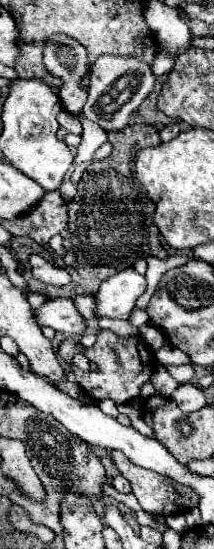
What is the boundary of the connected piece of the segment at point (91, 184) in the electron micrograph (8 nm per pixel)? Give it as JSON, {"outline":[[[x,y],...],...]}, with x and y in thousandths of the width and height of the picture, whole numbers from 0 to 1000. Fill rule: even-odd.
{"outline":[[[621,228],[575,239],[509,242],[509,257],[528,260],[519,286],[481,293],[444,293],[388,315],[388,326],[360,337],[350,377],[360,384],[322,384],[313,421],[332,428],[341,450],[360,457],[360,486],[341,490],[332,515],[294,526],[192,526],[220,541],[350,541],[350,537],[444,537],[472,512],[537,501],[537,490],[621,486],[640,472],[743,468],[771,472],[780,457],[752,450],[743,417],[715,406],[724,370],[687,359],[687,348],[621,322],[621,297],[640,275],[668,268],[752,264],[743,239],[696,228]],[[472,486],[519,486],[509,494],[472,494]]]}

